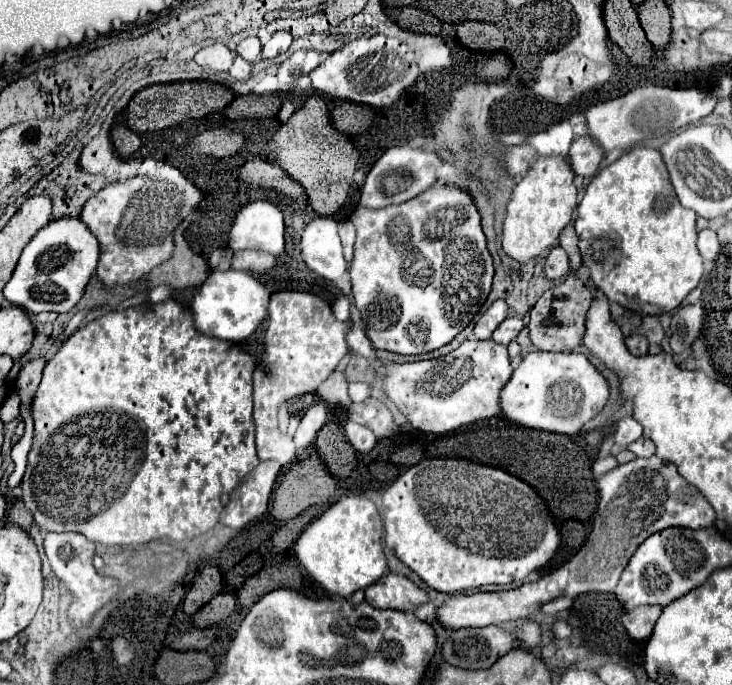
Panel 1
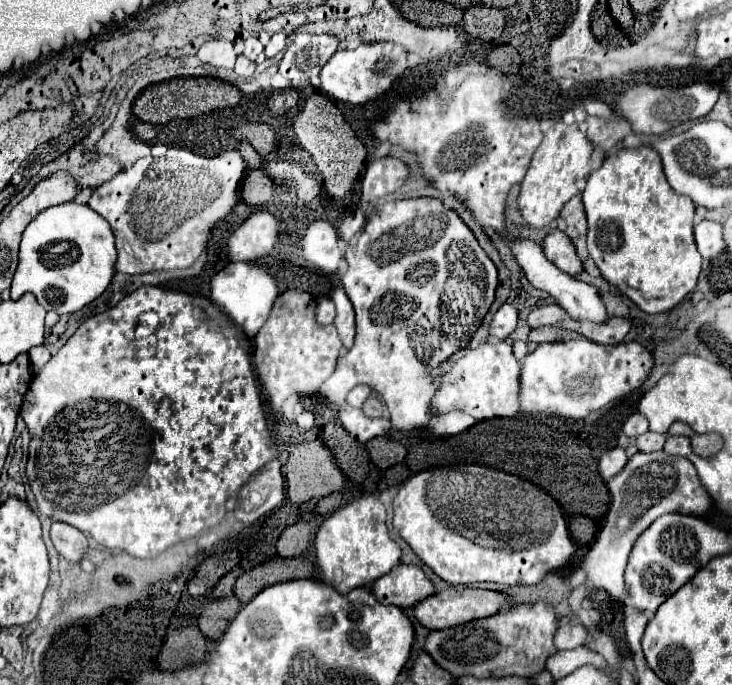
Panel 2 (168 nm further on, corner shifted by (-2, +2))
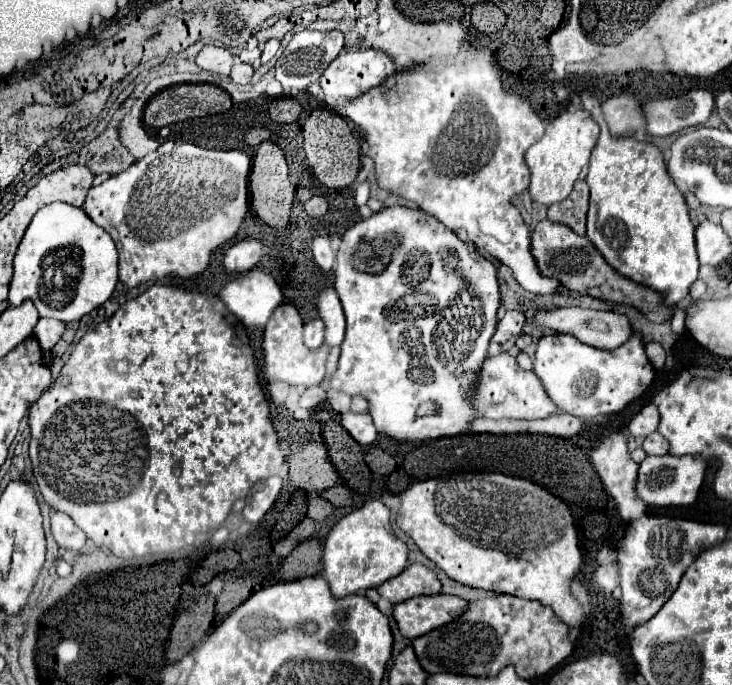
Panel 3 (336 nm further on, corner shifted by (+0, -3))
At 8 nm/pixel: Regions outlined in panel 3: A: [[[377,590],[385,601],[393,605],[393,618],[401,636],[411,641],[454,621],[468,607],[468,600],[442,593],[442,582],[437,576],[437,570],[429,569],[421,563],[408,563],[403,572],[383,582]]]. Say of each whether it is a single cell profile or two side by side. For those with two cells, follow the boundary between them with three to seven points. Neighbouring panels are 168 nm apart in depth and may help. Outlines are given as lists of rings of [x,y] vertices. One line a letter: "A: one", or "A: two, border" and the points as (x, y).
A: two, border (441, 593), (414, 595), (393, 605)

